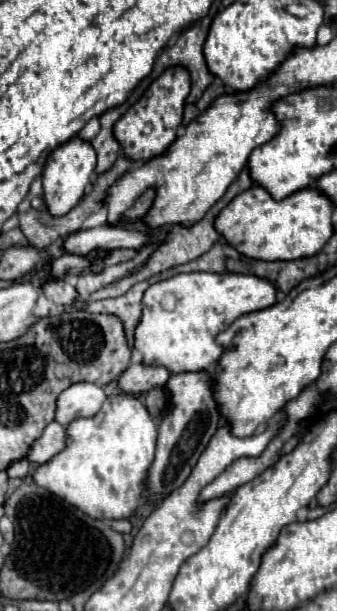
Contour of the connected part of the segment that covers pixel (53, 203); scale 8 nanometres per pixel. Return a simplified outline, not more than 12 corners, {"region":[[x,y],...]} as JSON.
{"region":[[72,137],[48,155],[44,201],[54,217],[82,199],[96,151]]}

